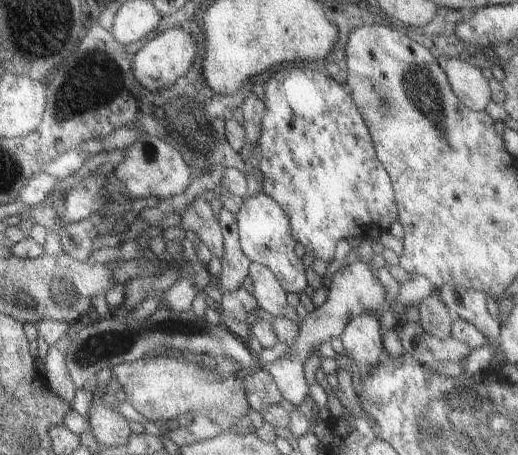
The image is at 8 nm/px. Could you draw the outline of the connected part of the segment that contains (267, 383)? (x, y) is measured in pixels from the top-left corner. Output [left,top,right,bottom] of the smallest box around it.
[241,369,283,414]

